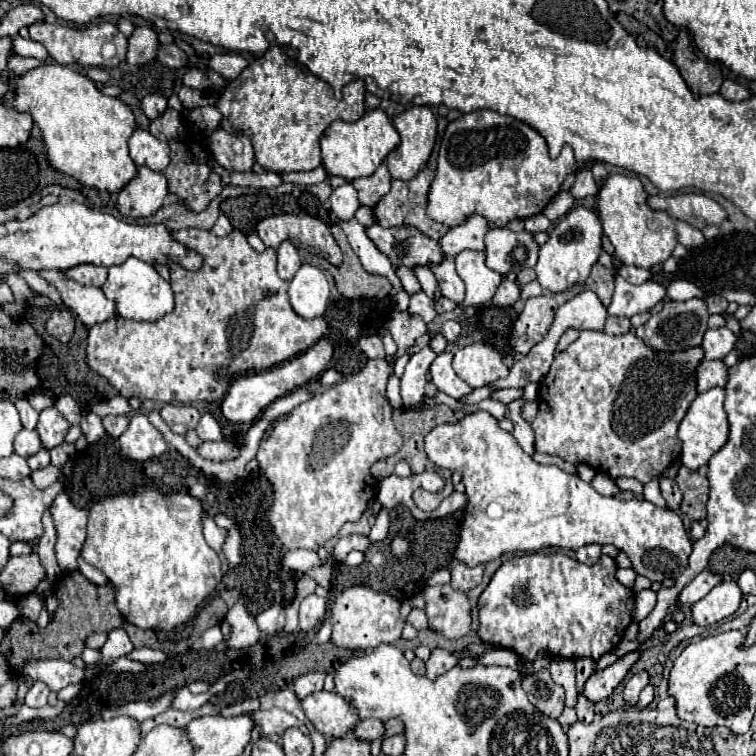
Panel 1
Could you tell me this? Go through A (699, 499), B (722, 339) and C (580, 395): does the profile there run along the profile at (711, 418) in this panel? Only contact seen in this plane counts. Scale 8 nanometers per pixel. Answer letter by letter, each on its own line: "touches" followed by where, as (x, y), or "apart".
A: touches (690, 468)
B: apart
C: touches (678, 427)

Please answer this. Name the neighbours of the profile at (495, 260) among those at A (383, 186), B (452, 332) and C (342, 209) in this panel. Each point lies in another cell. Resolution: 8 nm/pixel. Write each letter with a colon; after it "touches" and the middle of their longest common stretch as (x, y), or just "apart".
A: apart
B: apart
C: apart

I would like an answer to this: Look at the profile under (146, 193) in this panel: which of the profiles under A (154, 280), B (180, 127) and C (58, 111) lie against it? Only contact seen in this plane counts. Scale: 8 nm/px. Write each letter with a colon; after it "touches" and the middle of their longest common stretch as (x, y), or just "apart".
A: apart
B: touches (167, 184)
C: touches (128, 182)

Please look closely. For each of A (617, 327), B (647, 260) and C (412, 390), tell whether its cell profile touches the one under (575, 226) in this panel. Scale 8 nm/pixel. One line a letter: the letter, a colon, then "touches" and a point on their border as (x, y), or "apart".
A: apart
B: touches (600, 223)
C: apart

